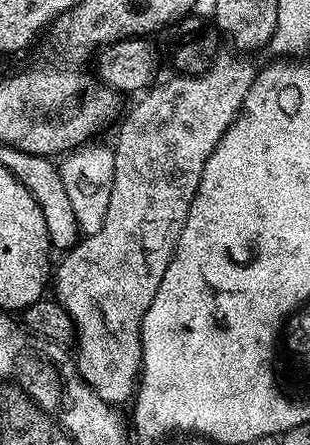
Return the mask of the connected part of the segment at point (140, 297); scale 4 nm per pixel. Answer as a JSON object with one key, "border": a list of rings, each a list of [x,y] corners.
{"border":[[[219,54],[202,74],[182,73],[177,76],[179,79],[151,86],[141,96],[143,99],[127,113],[126,120],[124,115],[118,140],[112,143],[114,180],[112,197],[108,197],[108,213],[104,213],[104,225],[67,250],[61,256],[62,264],[59,267],[57,264],[53,272],[53,294],[74,323],[78,374],[108,404],[122,405],[136,390],[142,366],[142,318],[156,297],[156,289],[160,289],[164,269],[168,269],[172,261],[204,165],[208,157],[212,157],[212,149],[216,149],[220,137],[224,137],[241,111],[248,89],[252,89],[256,74],[256,66],[250,60],[253,58],[229,54]]]}

